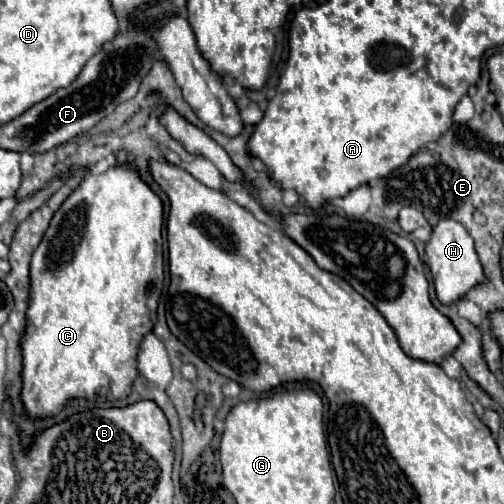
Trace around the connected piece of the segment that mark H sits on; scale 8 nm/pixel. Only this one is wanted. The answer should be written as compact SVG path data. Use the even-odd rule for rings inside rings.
M440 220L432 228L432 238L426 244L426 256L428 256L426 262L428 262L430 274L434 278L434 288L442 304L456 304L466 296L468 290L486 282L482 264L474 250L474 240L466 232L466 228L456 220Z

